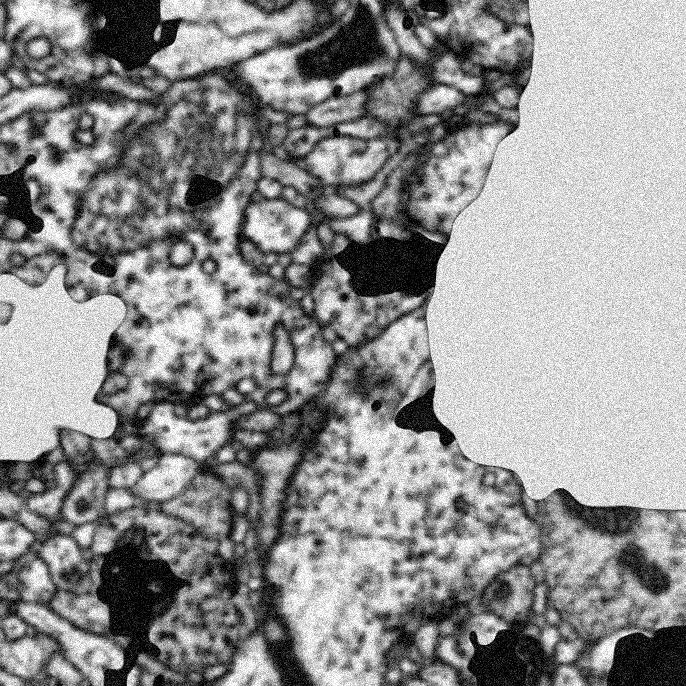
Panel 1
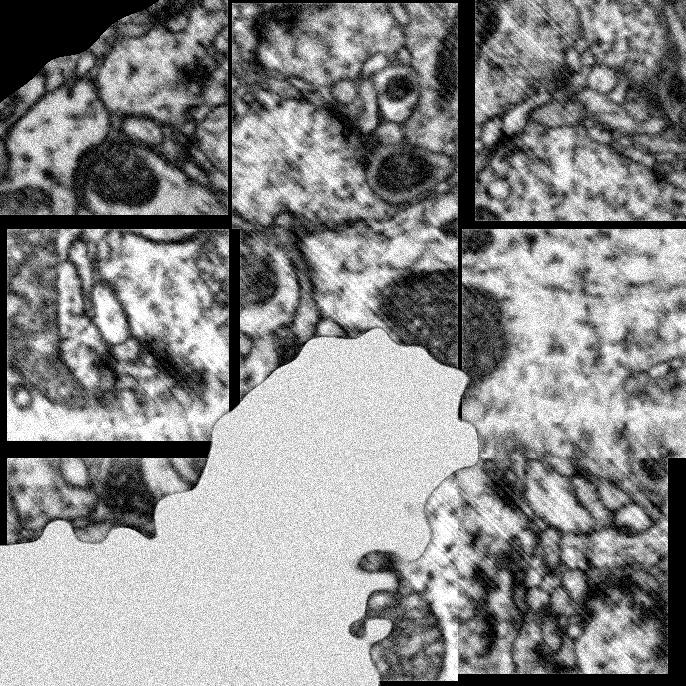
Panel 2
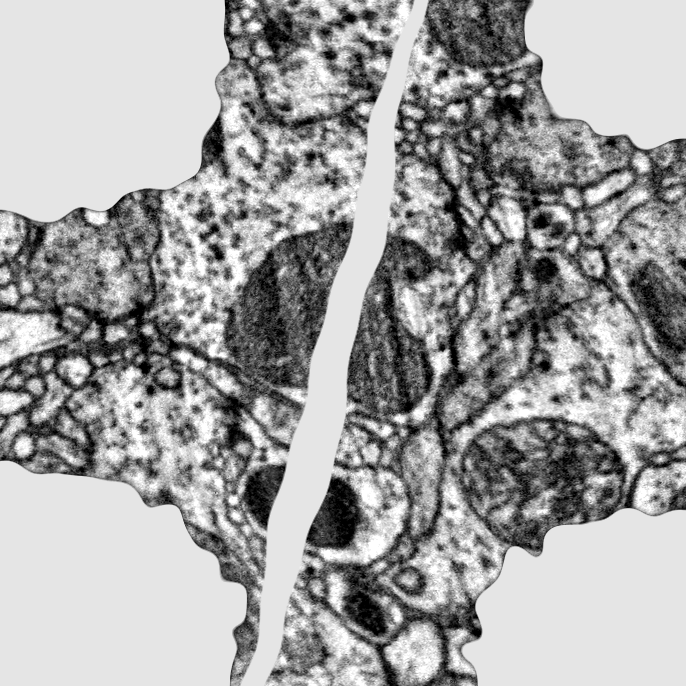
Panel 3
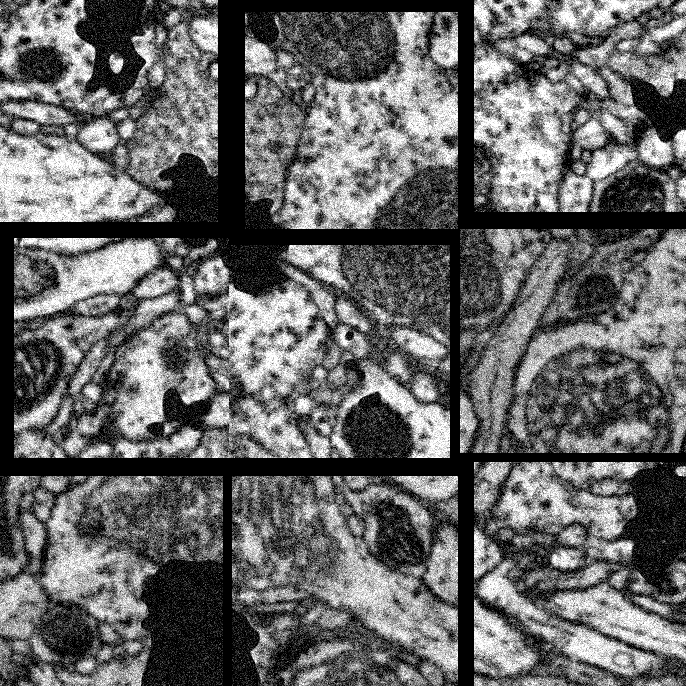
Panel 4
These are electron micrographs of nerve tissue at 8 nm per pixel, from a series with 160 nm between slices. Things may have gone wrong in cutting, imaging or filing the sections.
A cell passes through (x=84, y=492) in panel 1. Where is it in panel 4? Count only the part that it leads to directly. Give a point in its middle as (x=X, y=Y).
(x=26, y=378)

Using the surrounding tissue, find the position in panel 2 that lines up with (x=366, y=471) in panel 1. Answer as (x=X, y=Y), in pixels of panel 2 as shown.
(x=523, y=301)

